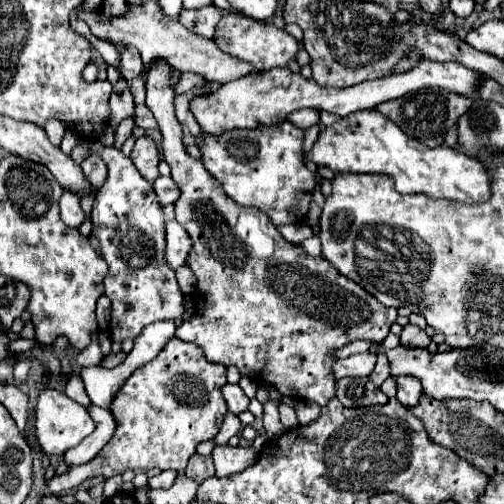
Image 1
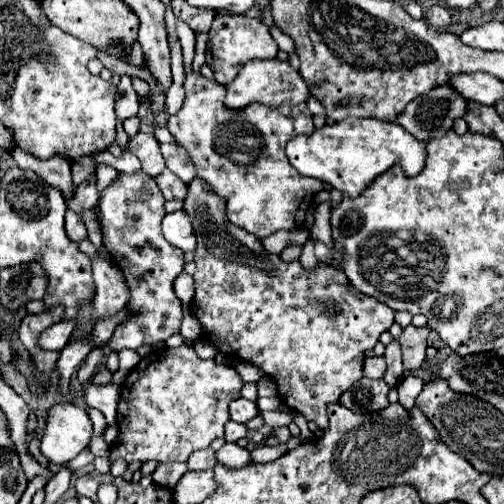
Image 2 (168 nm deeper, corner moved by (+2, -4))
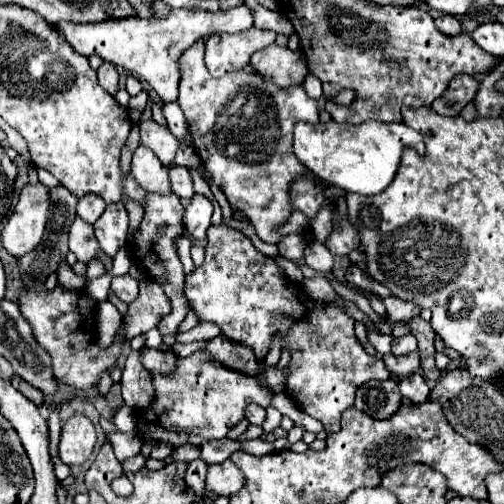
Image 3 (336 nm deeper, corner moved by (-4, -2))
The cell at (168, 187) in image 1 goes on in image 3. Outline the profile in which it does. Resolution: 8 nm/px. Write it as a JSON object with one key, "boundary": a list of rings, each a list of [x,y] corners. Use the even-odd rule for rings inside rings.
{"boundary":[[[172,167],[170,169],[170,185],[172,185],[172,193],[176,193],[180,199],[194,197],[192,173],[186,167]]]}

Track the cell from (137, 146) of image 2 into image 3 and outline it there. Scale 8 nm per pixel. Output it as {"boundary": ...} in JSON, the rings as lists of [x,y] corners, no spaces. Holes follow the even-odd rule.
{"boundary":[[[154,121],[140,123],[140,143],[144,147],[148,147],[150,151],[154,151],[162,165],[168,167],[174,161],[174,155],[178,149],[178,139],[168,129],[156,125]]]}

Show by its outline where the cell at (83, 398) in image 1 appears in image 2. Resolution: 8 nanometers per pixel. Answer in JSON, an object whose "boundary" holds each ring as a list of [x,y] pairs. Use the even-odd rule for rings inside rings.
{"boundary":[[[92,349],[92,351],[88,353],[88,357],[84,359],[84,363],[82,363],[80,369],[78,369],[78,381],[80,381],[80,383],[86,383],[86,381],[92,379],[92,375],[98,371],[98,367],[100,367],[100,363],[102,363],[102,357],[104,357],[102,349]]]}

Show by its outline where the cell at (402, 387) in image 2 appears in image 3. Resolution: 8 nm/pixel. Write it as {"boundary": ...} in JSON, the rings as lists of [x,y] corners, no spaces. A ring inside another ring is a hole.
{"boundary":[[[412,373],[410,377],[404,377],[398,385],[400,385],[400,393],[408,397],[412,403],[424,403],[428,399],[430,387],[420,373]]]}

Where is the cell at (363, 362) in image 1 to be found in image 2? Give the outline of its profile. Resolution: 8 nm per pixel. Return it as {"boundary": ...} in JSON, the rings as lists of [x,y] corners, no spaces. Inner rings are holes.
{"boundary":[[[368,357],[364,361],[364,375],[370,379],[384,379],[386,375],[386,363],[382,357]]]}

